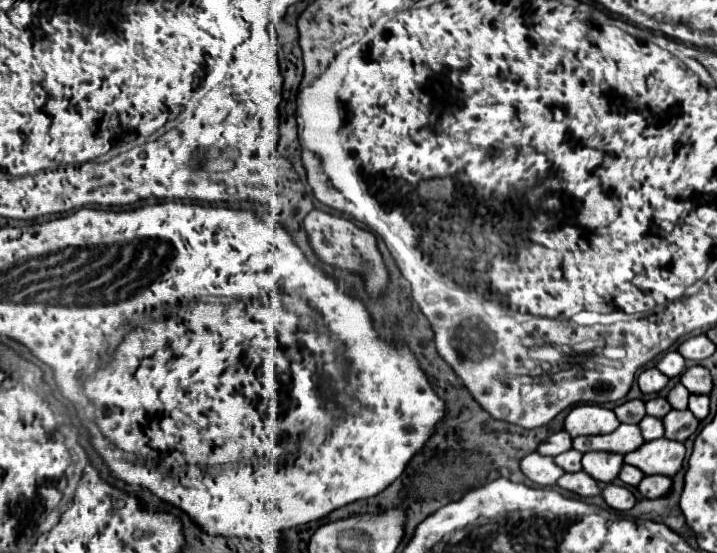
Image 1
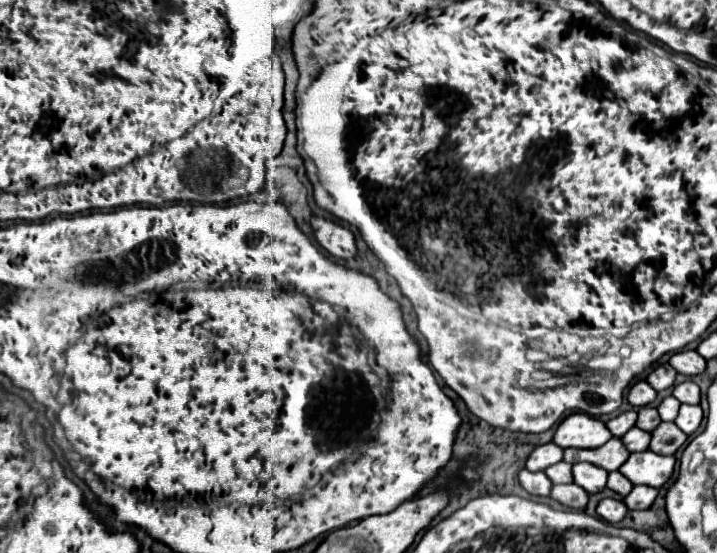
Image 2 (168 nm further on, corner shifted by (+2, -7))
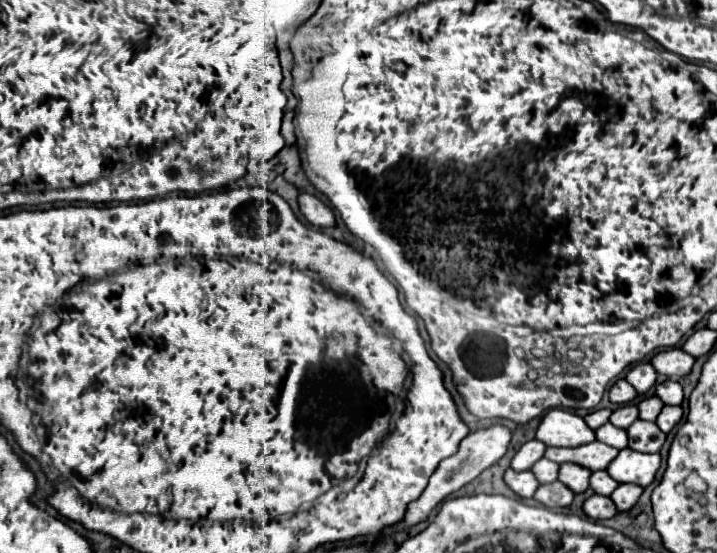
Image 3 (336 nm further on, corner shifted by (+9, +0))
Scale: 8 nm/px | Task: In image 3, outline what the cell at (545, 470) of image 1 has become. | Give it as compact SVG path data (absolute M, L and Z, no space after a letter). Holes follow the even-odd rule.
M507 470L505 476L503 476L505 484L519 496L519 498L533 498L539 482L537 478L533 476L531 470L525 470L525 472L515 472L515 470Z

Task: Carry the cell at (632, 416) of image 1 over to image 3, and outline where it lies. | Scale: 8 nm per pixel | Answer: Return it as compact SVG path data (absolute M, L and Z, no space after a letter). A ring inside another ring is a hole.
M595 410L595 412L587 414L583 420L587 420L587 426L591 426L591 430L595 430L595 428L607 424L609 416L611 416L611 410Z

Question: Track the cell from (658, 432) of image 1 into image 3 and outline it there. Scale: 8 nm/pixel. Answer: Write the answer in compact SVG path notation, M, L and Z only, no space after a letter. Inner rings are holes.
M603 424L601 428L597 428L595 430L595 440L603 442L603 444L609 444L617 450L627 448L627 432L621 430L621 428L615 428L613 424Z

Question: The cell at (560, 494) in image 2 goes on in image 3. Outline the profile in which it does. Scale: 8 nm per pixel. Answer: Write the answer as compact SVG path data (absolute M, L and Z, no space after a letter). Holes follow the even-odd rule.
M559 480L539 486L533 498L547 508L567 508L573 502L571 490L565 484L561 484Z

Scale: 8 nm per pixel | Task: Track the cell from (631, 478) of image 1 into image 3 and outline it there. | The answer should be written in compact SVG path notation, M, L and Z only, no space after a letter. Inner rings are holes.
M599 470L599 472L591 474L591 488L595 494L609 496L617 488L617 482L605 470Z

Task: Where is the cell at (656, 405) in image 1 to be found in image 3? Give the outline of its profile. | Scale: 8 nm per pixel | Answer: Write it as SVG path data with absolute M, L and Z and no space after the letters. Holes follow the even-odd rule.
M629 404L629 406L617 408L617 410L611 414L611 420L609 420L609 422L611 422L613 426L617 426L617 428L627 430L635 420L637 420L637 408L635 408L633 404Z

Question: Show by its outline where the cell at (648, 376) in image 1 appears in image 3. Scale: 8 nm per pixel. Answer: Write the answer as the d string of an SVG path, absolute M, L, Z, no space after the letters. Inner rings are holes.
M617 380L609 390L609 400L613 404L629 404L635 398L637 398L637 392L627 380Z

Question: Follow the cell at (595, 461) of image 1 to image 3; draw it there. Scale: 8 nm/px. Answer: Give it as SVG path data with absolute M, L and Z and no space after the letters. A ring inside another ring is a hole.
M567 462L559 468L559 480L563 484L567 484L567 488L571 488L571 492L575 492L575 494L585 492L589 488L589 476L591 476L591 472L577 464Z

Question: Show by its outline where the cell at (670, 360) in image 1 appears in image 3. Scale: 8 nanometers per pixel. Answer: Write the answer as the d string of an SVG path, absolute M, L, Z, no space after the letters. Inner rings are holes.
M639 362L629 370L625 380L629 380L639 394L645 394L655 386L657 374L655 374L655 370L653 370L653 366L649 362Z

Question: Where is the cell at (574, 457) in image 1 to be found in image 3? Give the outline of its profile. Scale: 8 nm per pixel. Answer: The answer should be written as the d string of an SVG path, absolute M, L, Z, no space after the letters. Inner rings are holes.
M541 458L539 462L533 464L531 472L535 474L535 478L537 478L541 484L549 484L549 482L555 482L555 480L557 480L559 464L557 464L557 462L551 462L551 460L547 460L547 458Z

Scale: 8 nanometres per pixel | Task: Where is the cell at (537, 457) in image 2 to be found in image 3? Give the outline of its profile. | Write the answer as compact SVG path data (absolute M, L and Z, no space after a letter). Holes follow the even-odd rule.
M531 440L531 442L525 442L521 446L521 450L513 456L511 460L511 468L515 472L523 472L523 470L529 470L539 458L543 458L543 452L545 452L545 444L539 442L539 440Z

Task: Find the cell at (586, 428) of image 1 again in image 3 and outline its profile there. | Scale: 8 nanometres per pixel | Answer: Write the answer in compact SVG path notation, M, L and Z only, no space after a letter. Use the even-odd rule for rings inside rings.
M555 408L541 418L535 438L541 440L545 446L573 448L593 442L595 432L583 422L581 416Z

